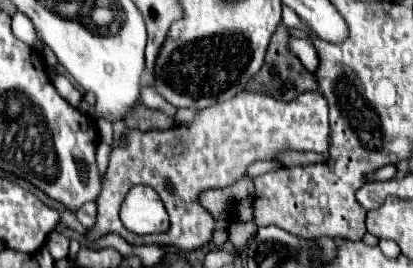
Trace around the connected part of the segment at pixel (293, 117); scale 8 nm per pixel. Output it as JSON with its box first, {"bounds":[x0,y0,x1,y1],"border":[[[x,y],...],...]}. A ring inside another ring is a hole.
{"bounds":[86,92,330,252],"border":[[[240,92],[232,100],[224,104],[216,104],[206,110],[198,110],[198,116],[192,124],[188,126],[176,126],[172,130],[164,132],[138,132],[132,130],[128,134],[128,144],[126,146],[114,146],[110,154],[110,164],[104,174],[104,184],[102,192],[96,200],[98,212],[96,212],[96,224],[86,230],[86,240],[94,242],[106,234],[120,234],[128,244],[132,246],[148,246],[148,244],[158,244],[158,246],[172,246],[178,248],[180,252],[194,252],[198,248],[204,248],[210,244],[210,236],[214,230],[214,220],[212,216],[200,206],[198,194],[210,188],[226,188],[240,180],[246,172],[246,168],[256,162],[256,160],[274,160],[274,156],[280,150],[310,150],[316,154],[326,154],[330,146],[330,128],[328,128],[328,104],[320,92],[304,92],[292,102],[276,100],[268,94],[260,92]],[[136,184],[146,184],[152,186],[158,196],[162,198],[168,214],[170,214],[170,230],[164,234],[152,234],[152,236],[136,236],[128,232],[118,218],[120,204],[126,198],[128,190]]]}

